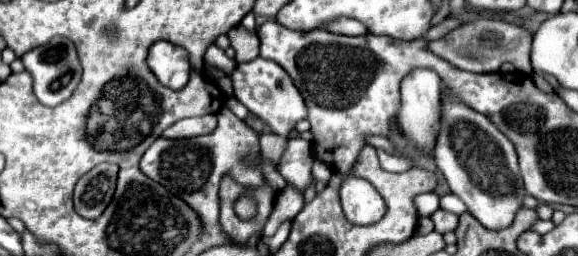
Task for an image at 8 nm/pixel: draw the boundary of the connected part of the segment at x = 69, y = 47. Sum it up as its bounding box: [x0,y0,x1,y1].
[21,37,81,107]

